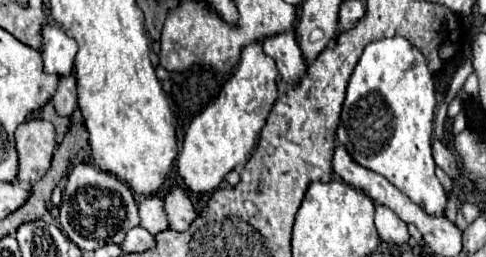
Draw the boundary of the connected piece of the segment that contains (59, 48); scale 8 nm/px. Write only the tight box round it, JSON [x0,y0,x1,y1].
[42,23,78,75]

